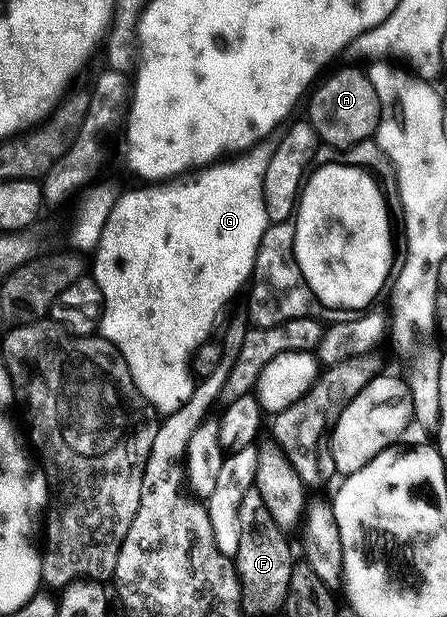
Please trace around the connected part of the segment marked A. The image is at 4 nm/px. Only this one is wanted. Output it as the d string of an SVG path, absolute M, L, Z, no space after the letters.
M362 67L343 68L340 72L333 73L324 84L316 83L310 96L306 101L305 116L326 147L328 144L331 148L351 148L354 144L363 144L374 137L379 125L381 106L377 90L373 90L373 82L369 82Z

